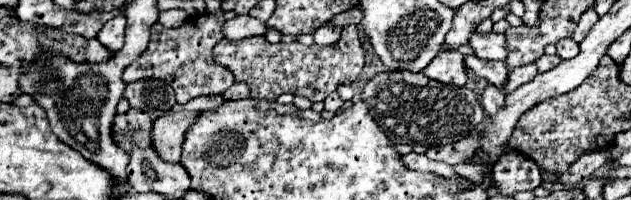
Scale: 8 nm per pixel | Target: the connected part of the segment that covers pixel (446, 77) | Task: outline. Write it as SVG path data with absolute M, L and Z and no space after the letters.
M456 50L438 52L438 56L422 70L422 74L450 86L464 86L468 78L468 72L462 64L462 54Z

